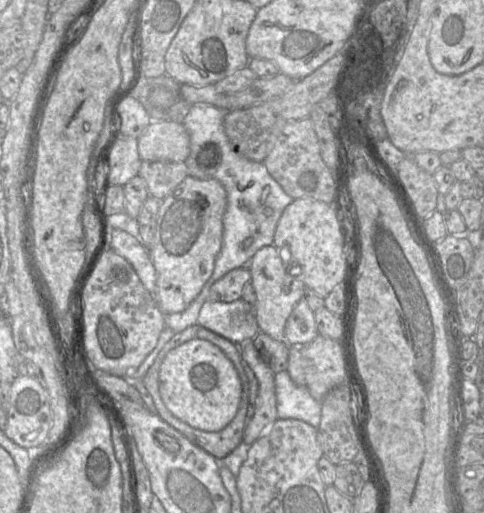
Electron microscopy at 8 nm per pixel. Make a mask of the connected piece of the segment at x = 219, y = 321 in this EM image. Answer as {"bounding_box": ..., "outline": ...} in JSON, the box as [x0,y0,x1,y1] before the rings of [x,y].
{"bounding_box":[197,299,260,344],"outline":[[[243,299],[233,302],[206,300],[197,323],[234,344],[251,342],[260,332],[254,306]]]}

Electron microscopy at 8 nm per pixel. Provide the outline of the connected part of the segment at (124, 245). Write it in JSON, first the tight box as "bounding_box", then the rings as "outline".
{"bounding_box":[110,229,156,296],"outline":[[[113,229],[110,248],[112,248],[118,255],[125,258],[132,265],[144,287],[155,296],[156,270],[150,258],[148,250],[142,244],[141,237],[140,239],[138,239],[135,236],[127,233],[126,231]]]}

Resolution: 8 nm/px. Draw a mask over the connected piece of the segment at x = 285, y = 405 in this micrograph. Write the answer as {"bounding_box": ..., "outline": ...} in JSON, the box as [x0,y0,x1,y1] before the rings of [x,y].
{"bounding_box":[274,371,321,428],"outline":[[[287,371],[274,375],[278,419],[298,419],[318,428],[321,402],[315,400],[307,387],[296,385]]]}

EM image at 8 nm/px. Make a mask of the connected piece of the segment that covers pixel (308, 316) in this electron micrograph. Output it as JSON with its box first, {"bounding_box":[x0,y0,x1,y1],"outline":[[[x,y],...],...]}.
{"bounding_box":[284,298,318,346],"outline":[[[304,298],[300,299],[288,317],[284,340],[289,346],[307,345],[318,335],[314,312]]]}

